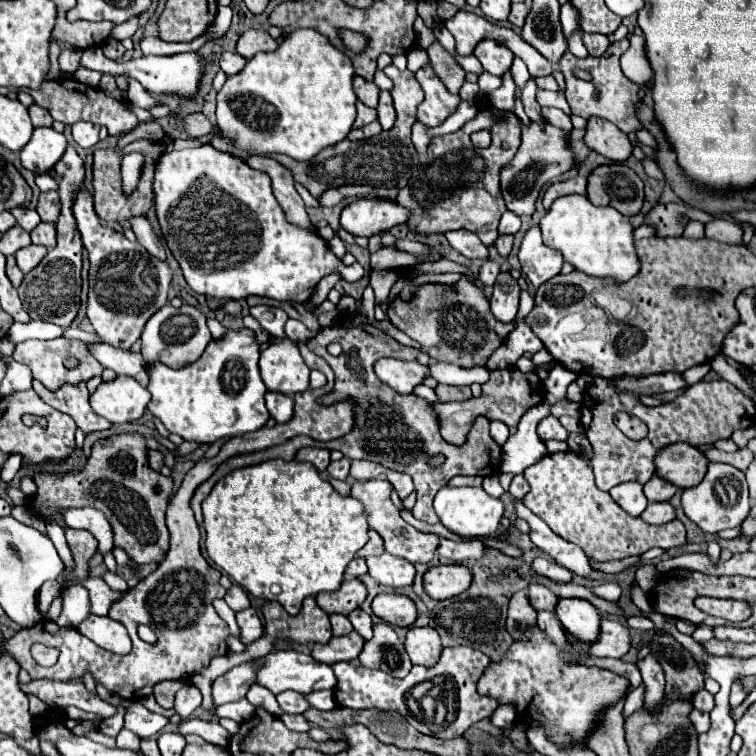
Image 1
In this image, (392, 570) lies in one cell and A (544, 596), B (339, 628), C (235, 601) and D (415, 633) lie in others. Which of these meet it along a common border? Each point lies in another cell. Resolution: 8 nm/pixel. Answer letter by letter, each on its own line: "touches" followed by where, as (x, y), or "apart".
A: apart
B: apart
C: apart
D: apart

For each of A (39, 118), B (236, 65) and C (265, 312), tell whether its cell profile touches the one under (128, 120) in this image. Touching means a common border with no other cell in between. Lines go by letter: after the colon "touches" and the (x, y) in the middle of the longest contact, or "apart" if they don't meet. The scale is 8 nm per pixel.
A: touches (46, 110)
B: apart
C: apart

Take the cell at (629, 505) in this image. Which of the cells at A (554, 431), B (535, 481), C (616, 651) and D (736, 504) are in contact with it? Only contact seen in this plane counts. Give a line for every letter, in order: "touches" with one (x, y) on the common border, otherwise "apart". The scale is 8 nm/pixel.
A: apart
B: touches (620, 506)
C: apart
D: apart

